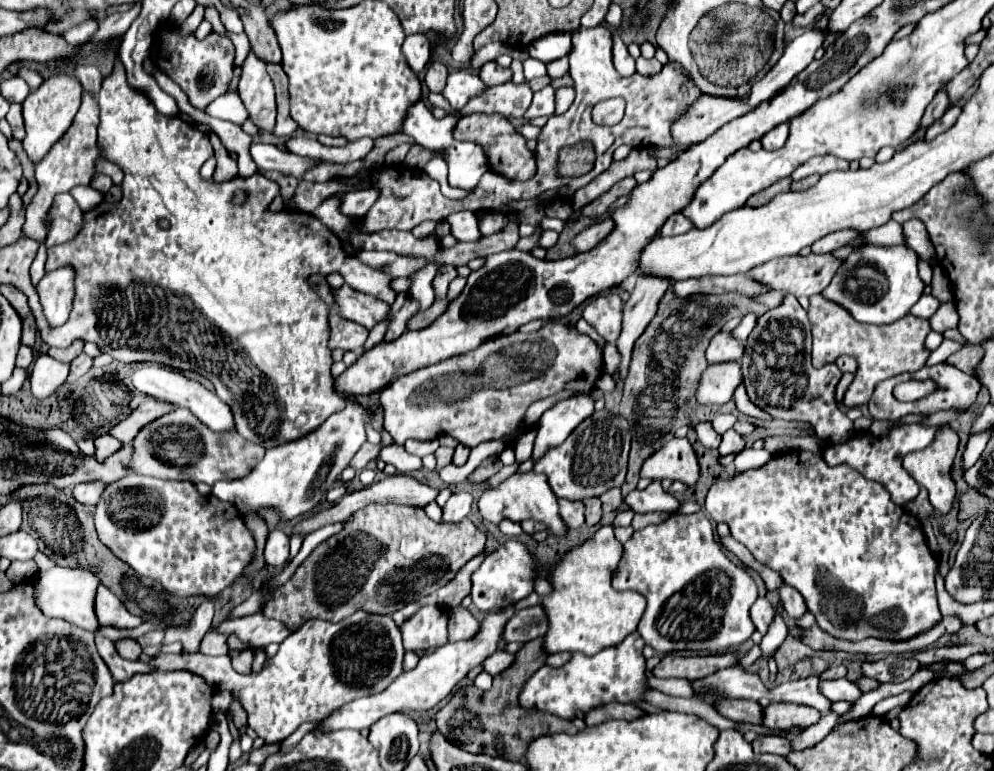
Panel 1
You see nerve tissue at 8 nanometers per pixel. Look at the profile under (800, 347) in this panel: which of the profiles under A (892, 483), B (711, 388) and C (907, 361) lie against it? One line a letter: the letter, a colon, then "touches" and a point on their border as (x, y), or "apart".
A: touches (839, 441)
B: touches (741, 372)
C: touches (812, 344)

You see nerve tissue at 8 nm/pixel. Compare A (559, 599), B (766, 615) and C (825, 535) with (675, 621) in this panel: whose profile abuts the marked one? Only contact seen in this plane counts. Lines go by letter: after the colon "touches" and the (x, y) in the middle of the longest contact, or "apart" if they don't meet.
A: touches (628, 589)
B: touches (751, 617)
C: touches (708, 516)

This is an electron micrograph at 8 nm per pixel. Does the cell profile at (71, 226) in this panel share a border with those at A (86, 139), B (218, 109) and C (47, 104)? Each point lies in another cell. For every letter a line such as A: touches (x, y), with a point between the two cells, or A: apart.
A: touches (46, 217)
B: apart
C: apart

